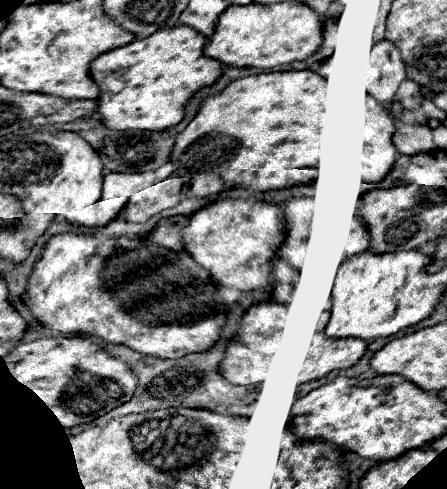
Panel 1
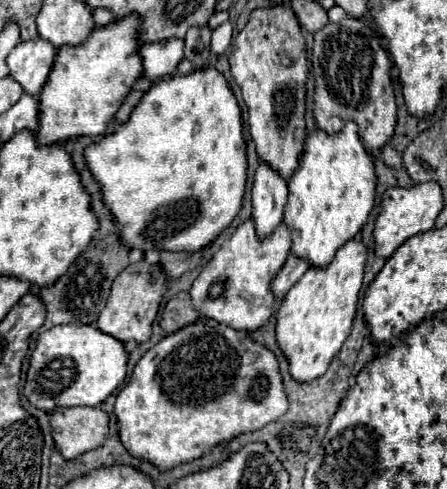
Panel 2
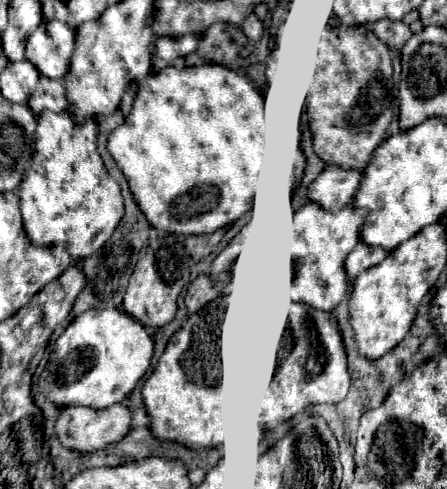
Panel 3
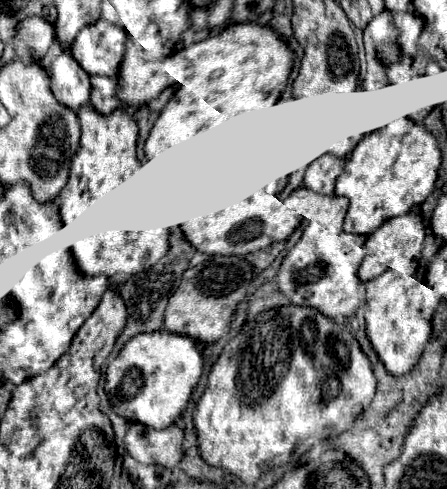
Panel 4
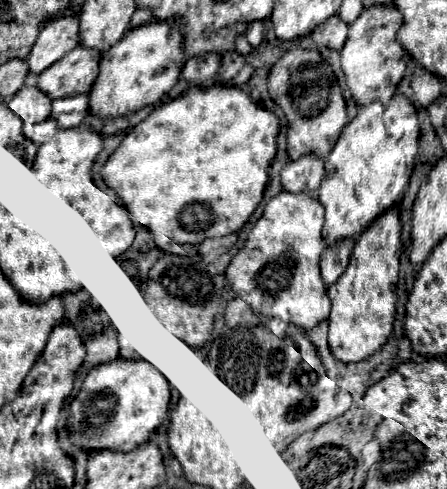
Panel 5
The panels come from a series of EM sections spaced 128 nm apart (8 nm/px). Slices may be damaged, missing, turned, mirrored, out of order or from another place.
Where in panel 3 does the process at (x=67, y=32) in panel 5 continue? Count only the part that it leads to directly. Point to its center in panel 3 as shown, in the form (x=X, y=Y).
(x=26, y=9)

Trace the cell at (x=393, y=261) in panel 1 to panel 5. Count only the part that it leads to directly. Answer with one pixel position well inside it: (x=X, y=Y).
(x=373, y=160)

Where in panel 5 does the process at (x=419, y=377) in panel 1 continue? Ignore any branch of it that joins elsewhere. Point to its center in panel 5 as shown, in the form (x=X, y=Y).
(x=441, y=201)

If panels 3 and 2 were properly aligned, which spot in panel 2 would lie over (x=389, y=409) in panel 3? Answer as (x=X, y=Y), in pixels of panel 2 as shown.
(x=345, y=410)

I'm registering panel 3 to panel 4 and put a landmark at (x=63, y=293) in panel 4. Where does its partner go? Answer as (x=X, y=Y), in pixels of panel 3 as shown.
(x=30, y=252)

